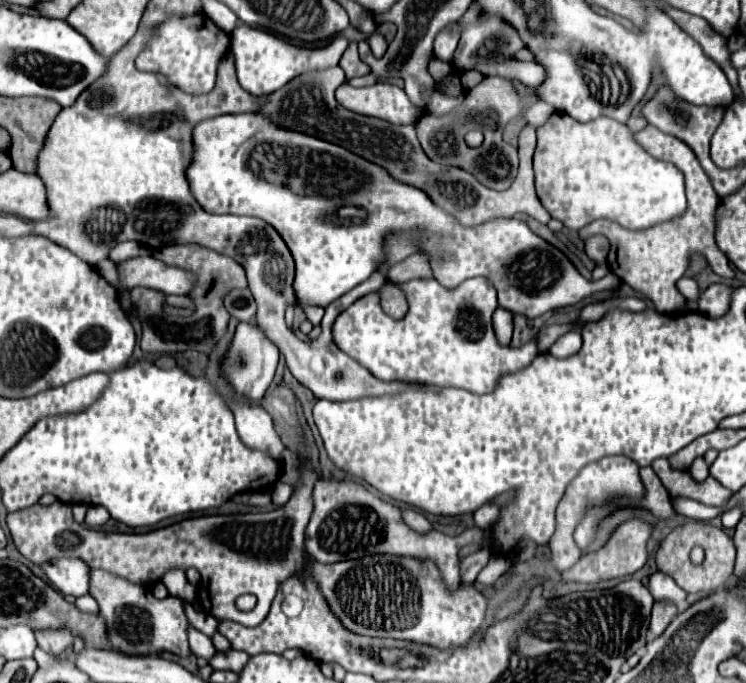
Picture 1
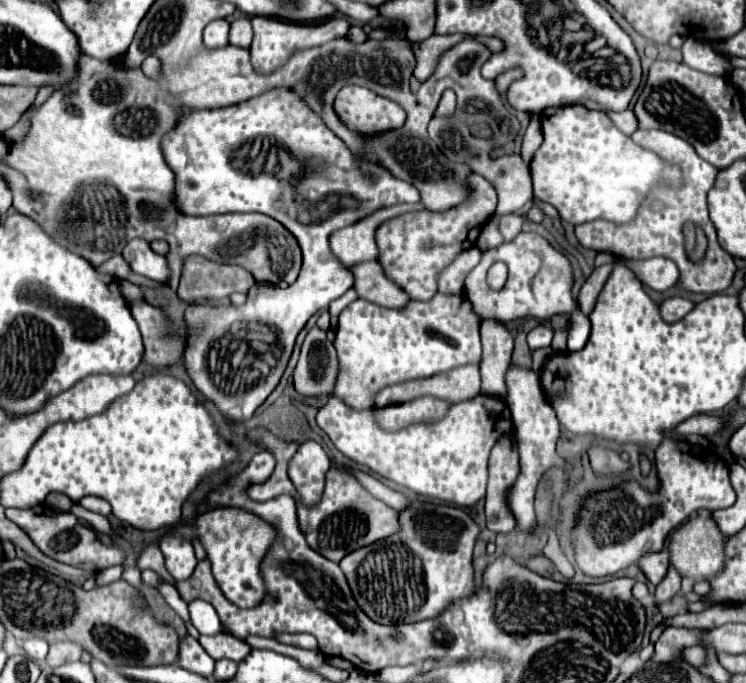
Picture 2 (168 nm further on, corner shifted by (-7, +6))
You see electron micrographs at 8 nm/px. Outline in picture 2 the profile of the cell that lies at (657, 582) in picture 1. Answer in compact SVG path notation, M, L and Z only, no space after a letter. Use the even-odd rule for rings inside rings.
M660 550L660 552L650 552L650 556L644 556L638 564L640 564L640 570L646 574L646 578L652 584L658 584L668 570L668 558L670 558L668 552Z

